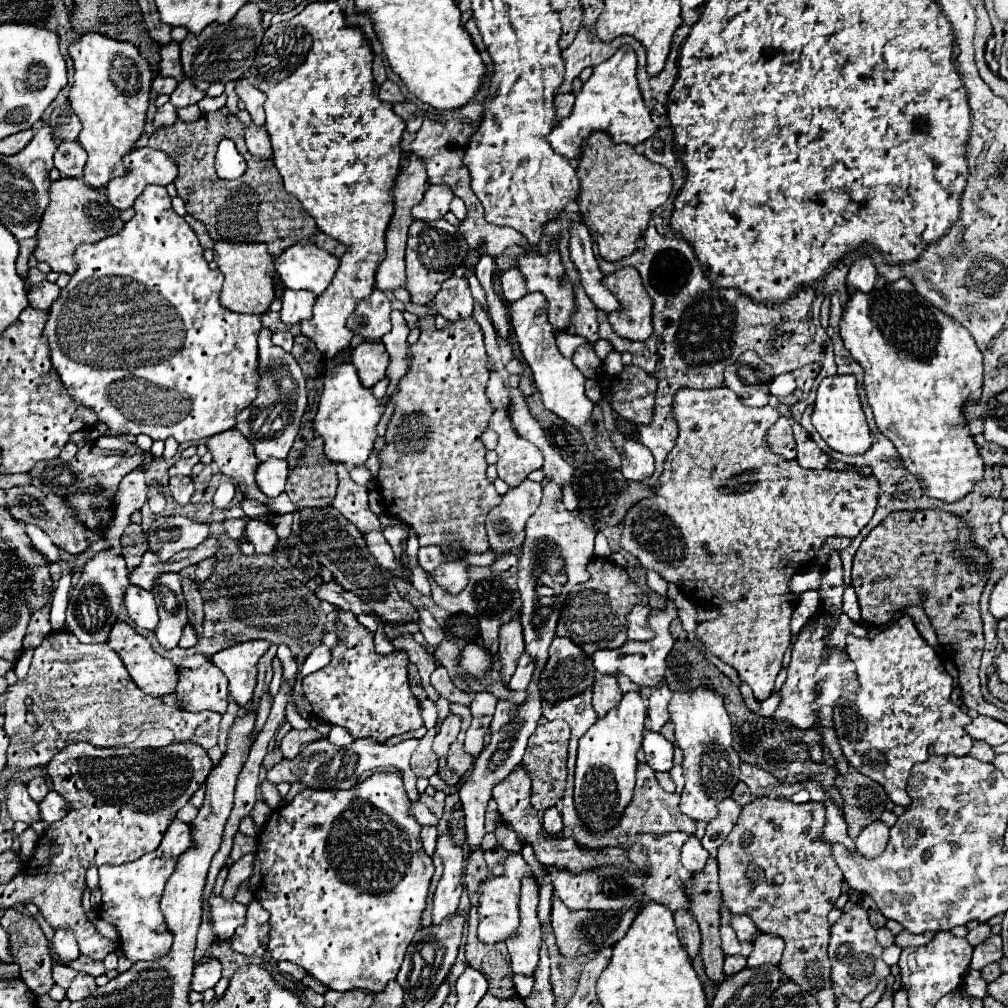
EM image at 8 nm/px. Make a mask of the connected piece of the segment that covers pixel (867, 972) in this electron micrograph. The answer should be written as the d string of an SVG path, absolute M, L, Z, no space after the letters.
M852 906L842 912L838 922L830 928L828 956L832 962L832 982L842 988L842 994L850 1000L862 1002L870 992L876 990L878 982L888 978L890 966L882 960L882 946L876 940L876 930L868 920L868 910Z

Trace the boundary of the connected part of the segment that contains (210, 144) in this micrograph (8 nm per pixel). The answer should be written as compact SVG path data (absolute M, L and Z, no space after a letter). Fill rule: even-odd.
M228 108L202 114L196 122L176 120L172 126L160 128L150 136L148 146L166 152L178 164L174 186L184 200L186 210L196 220L204 222L214 242L264 242L272 256L280 256L296 242L312 240L318 234L314 218L302 208L300 200L284 190L282 178L272 162L252 156L248 168L238 180L222 180L214 168L214 154L222 138L230 138L238 148L244 144L244 126Z

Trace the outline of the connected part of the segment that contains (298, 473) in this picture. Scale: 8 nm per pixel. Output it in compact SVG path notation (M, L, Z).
M314 436L290 472L286 494L298 508L326 508L332 506L336 488L336 464L324 456L322 438Z

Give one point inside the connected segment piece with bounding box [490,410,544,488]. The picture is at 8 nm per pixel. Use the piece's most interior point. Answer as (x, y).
(517, 457)

